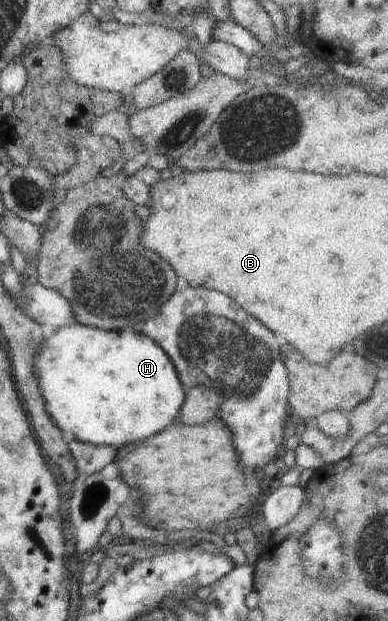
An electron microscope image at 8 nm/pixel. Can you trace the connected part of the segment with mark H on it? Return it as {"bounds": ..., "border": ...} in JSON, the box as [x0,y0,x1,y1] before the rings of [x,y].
{"bounds":[33,322,185,450],"border":[[[77,322],[46,330],[46,335],[34,354],[33,364],[45,410],[54,424],[61,432],[71,433],[75,440],[90,445],[112,446],[118,450],[159,434],[171,423],[178,422],[178,412],[185,400],[185,388],[171,359],[142,332],[105,332],[99,328],[81,326]]]}

